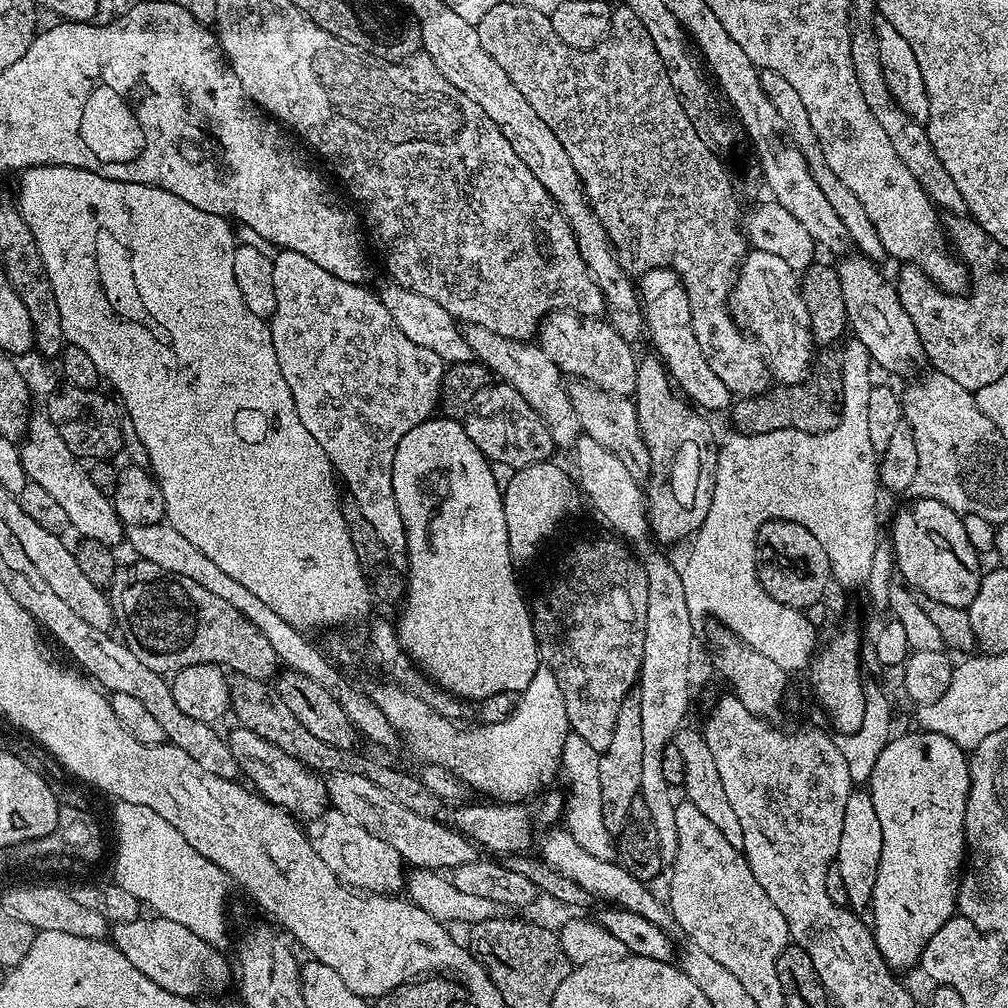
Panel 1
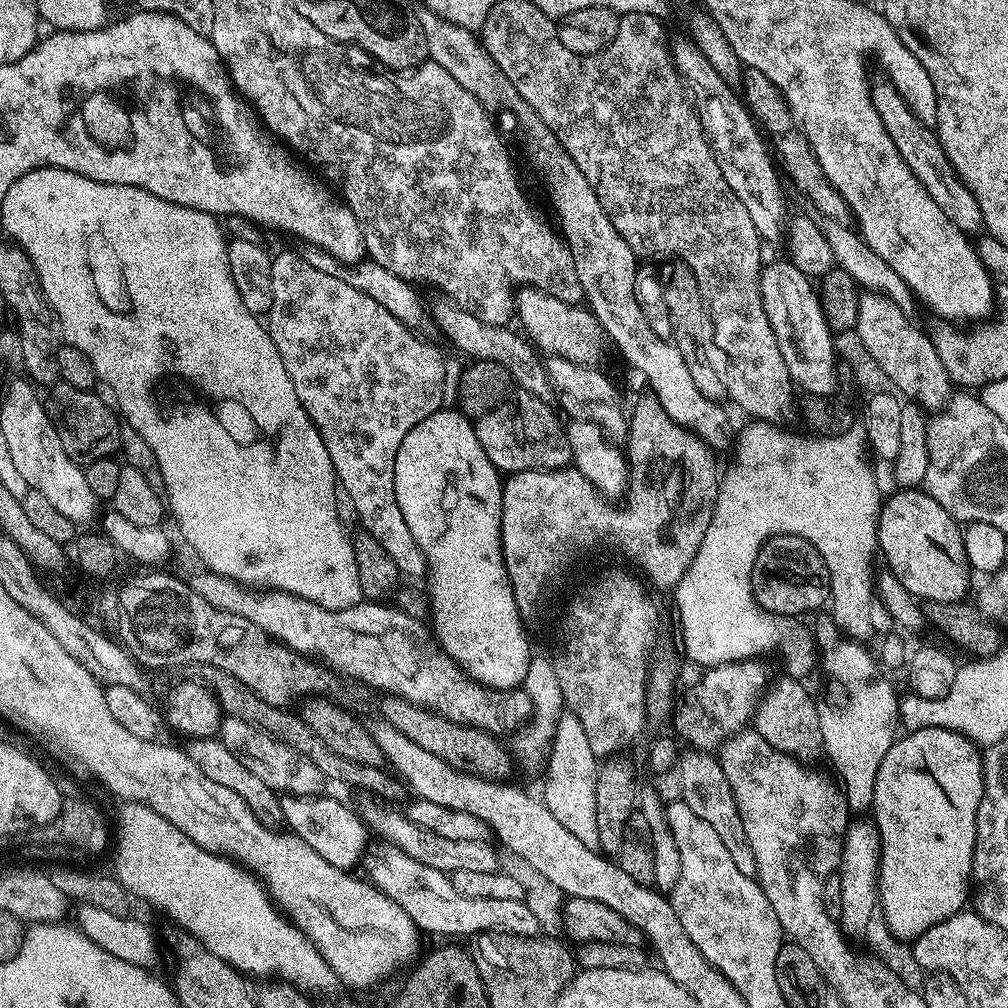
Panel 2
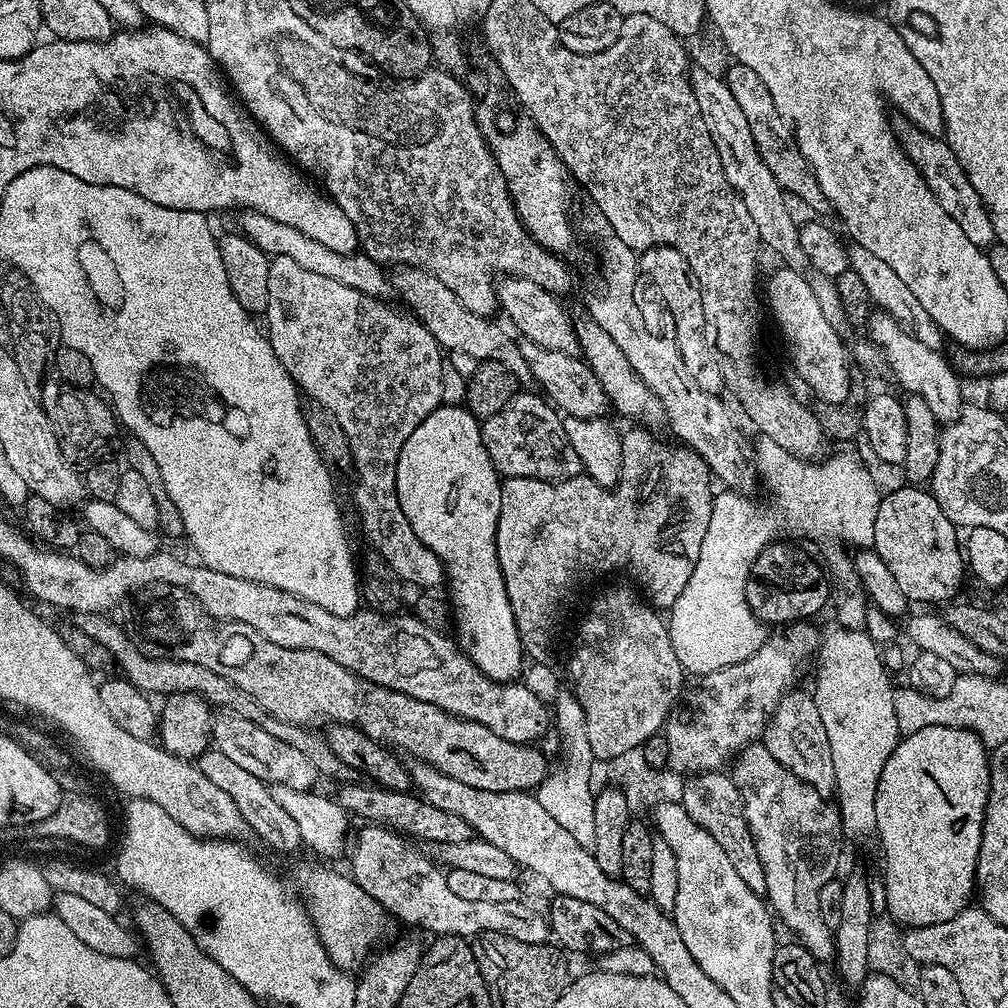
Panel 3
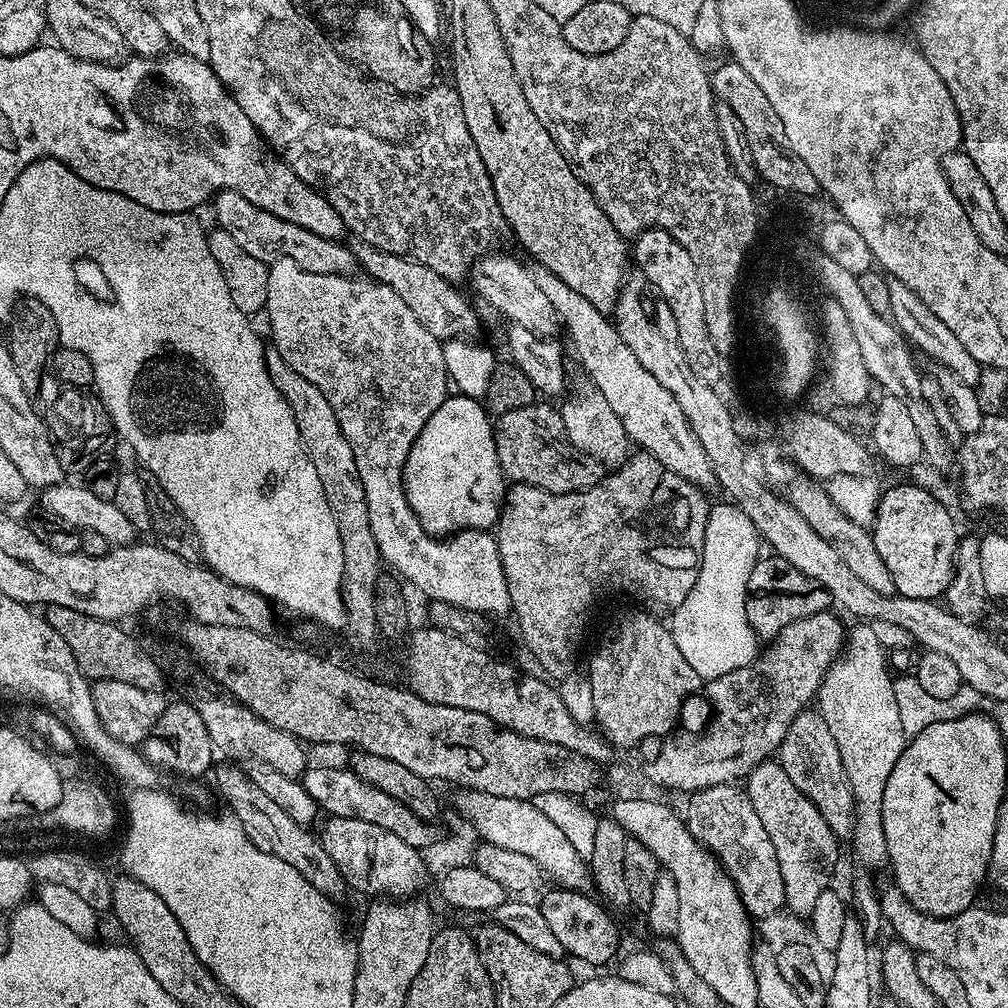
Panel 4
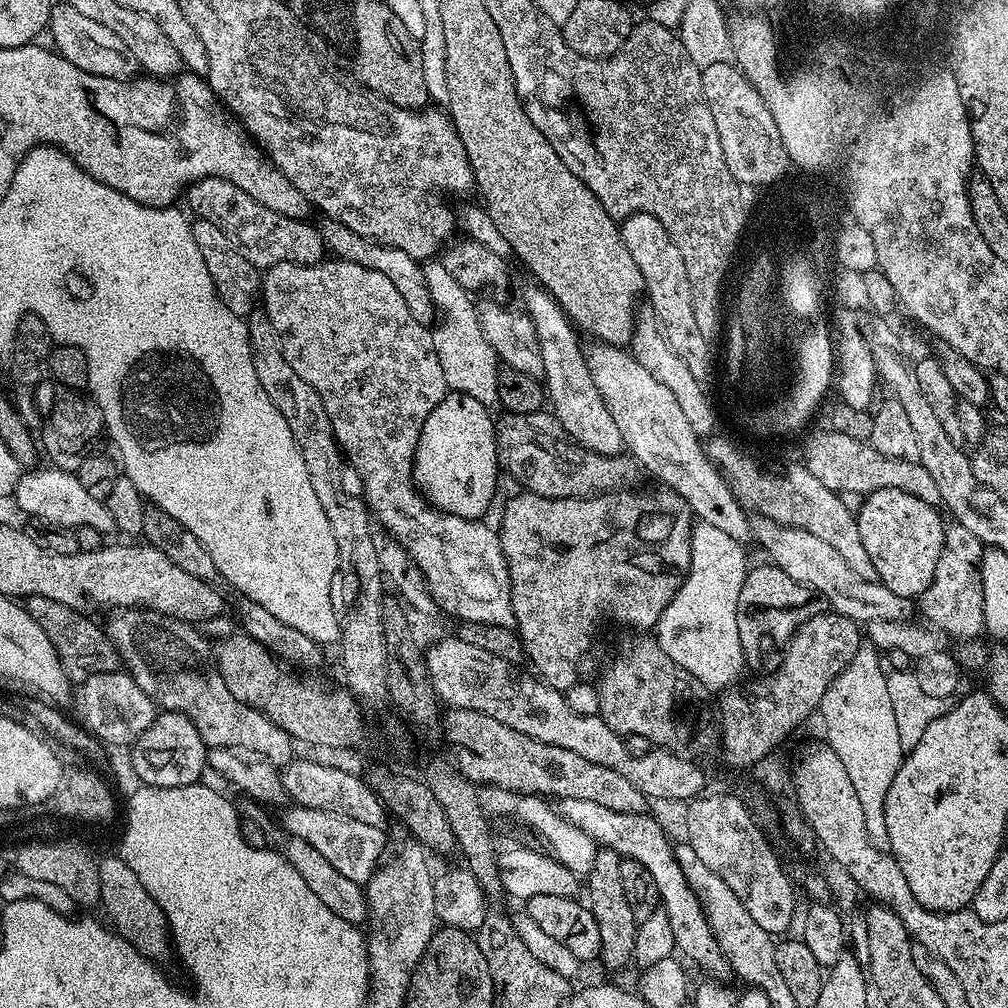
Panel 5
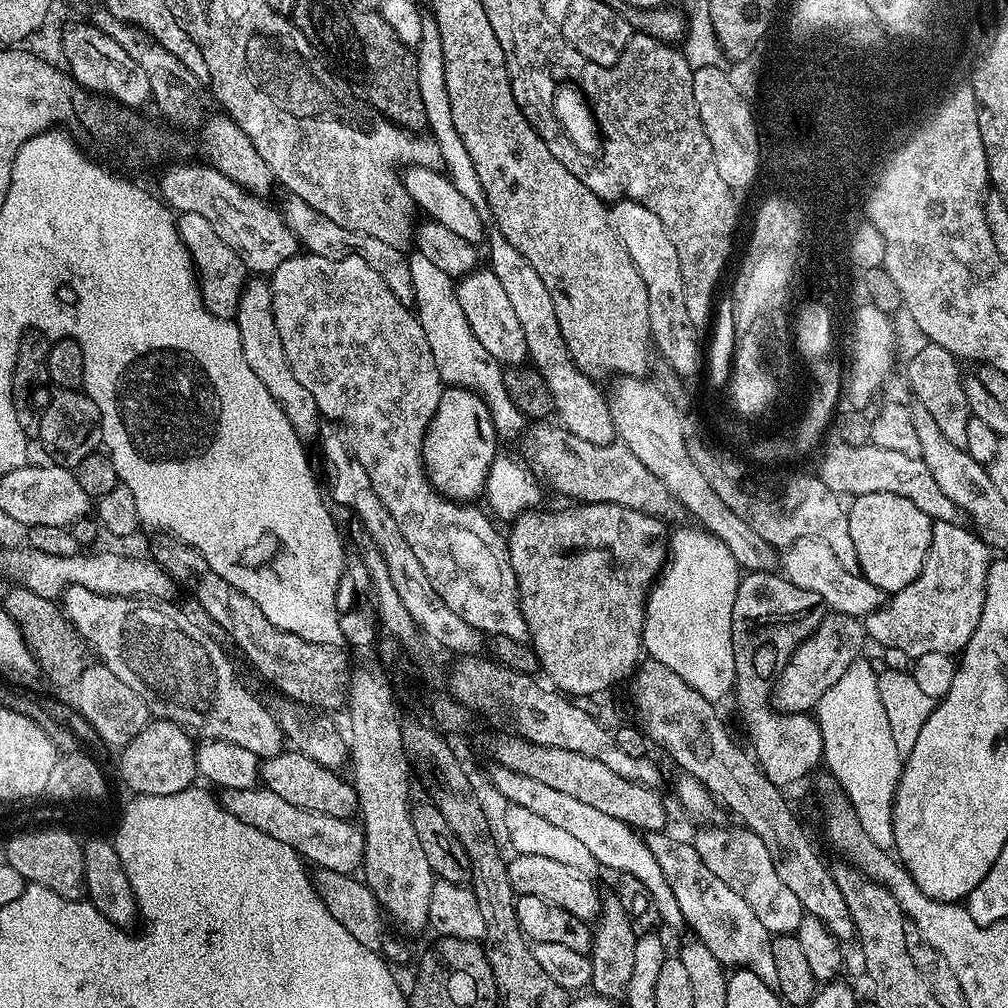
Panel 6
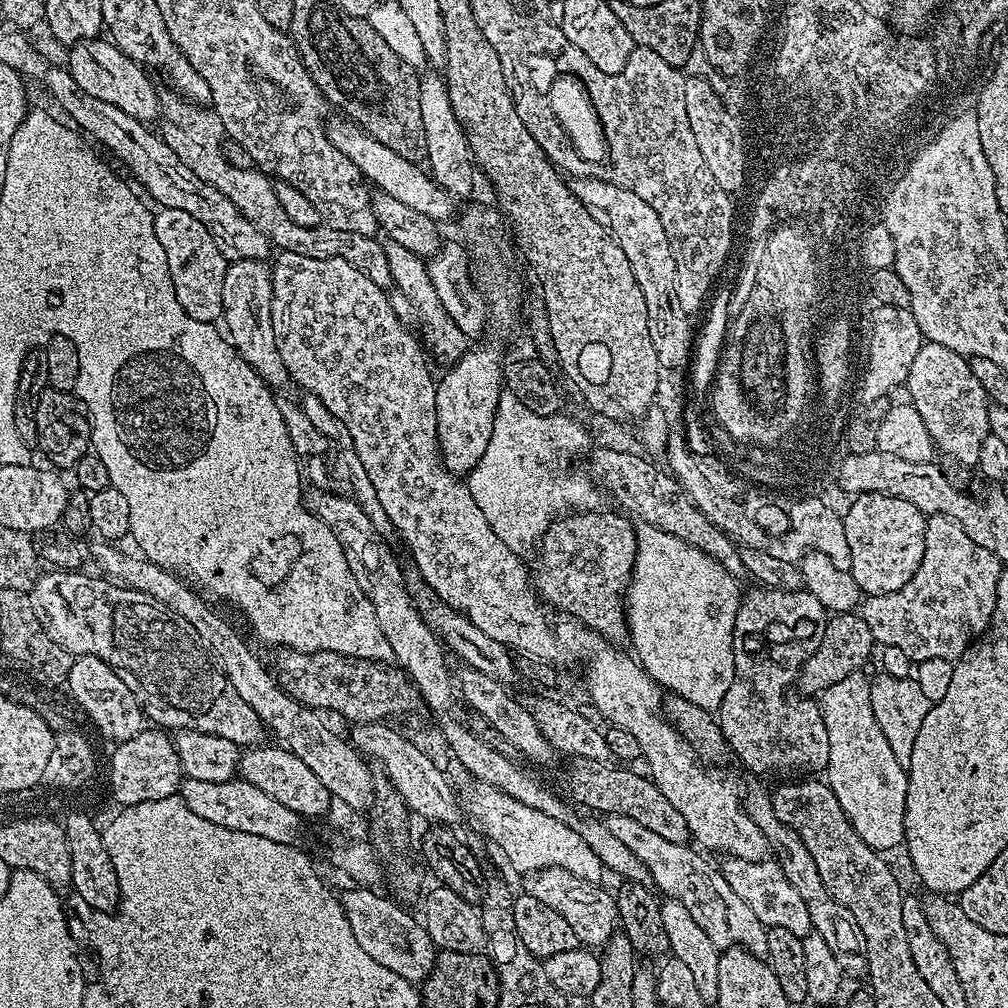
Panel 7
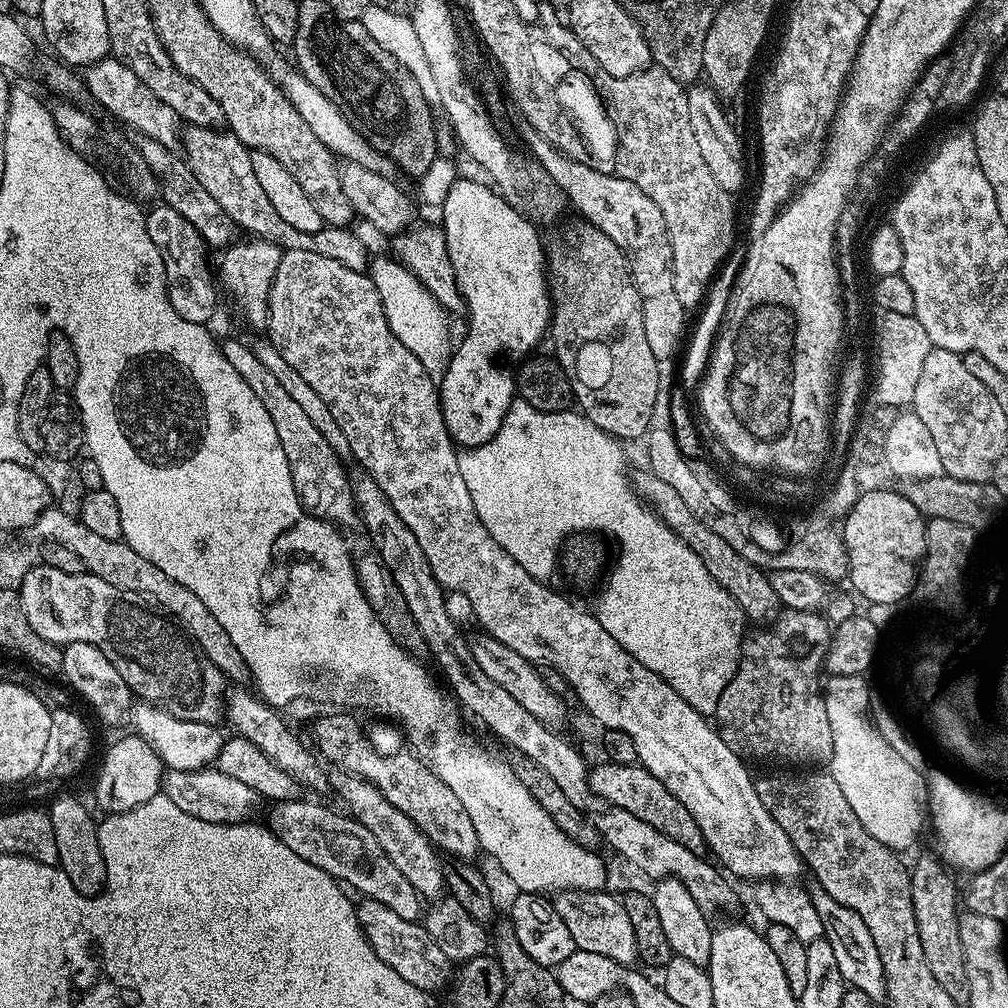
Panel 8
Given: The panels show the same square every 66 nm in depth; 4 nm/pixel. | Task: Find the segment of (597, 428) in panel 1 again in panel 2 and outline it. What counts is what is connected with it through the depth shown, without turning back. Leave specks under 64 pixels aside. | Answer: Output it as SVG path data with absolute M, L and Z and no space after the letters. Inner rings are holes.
M548 356L546 360L548 369L548 383L551 391L556 392L556 400L564 407L563 415L572 420L585 420L594 422L604 435L613 442L620 442L627 437L629 417L626 408L620 405L620 392L612 385L610 377L599 372L596 366L576 364L561 356Z

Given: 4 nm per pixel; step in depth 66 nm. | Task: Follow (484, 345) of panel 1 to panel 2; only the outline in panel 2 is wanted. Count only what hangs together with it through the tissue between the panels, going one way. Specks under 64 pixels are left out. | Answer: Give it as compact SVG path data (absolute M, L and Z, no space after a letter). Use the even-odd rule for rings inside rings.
M451 302L431 305L430 314L434 324L440 327L441 332L460 352L465 352L472 360L493 360L508 371L509 377L521 384L524 392L529 392L541 398L547 397L550 392L548 383L548 369L542 363L537 349L519 331L511 332L511 327L498 324L487 324L482 318L474 318L466 310L456 307Z

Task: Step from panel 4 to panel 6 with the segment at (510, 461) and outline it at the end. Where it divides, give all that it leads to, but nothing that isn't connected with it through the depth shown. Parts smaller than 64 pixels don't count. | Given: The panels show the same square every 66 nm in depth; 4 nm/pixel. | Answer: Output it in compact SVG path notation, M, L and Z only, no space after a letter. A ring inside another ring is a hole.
M536 422L523 433L523 459L533 476L541 481L548 480L554 491L569 496L572 502L618 504L645 512L648 516L658 516L665 522L685 518L686 511L680 499L665 486L658 474L650 474L650 470L642 466L634 450L619 442L582 442L582 438L570 434L562 426L551 428L550 425Z

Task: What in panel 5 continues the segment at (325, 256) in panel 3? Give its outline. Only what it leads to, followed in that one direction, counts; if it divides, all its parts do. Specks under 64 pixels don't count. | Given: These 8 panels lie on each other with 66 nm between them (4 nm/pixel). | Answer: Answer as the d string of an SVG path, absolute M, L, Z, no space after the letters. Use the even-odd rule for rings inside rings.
M207 176L188 185L187 200L199 219L214 222L214 226L230 238L242 258L258 269L263 270L287 260L295 264L318 264L325 259L326 245L317 227L311 228L307 219L295 220L286 218L286 214L266 210L266 206L262 206L262 202L254 202L246 190L238 190L234 182Z

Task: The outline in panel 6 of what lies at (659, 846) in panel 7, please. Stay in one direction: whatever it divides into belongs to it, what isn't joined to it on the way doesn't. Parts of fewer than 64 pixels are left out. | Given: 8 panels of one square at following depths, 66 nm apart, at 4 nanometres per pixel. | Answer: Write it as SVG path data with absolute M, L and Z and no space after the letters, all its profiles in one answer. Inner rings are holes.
M665 831L650 832L645 835L645 840L670 882L671 892L678 901L687 927L694 929L693 935L718 958L720 964L726 968L751 971L766 985L776 987L778 976L775 973L771 932L722 878L707 869L691 841L684 842L669 834Z

